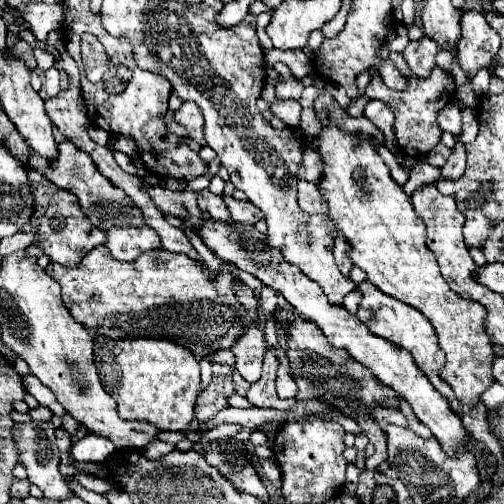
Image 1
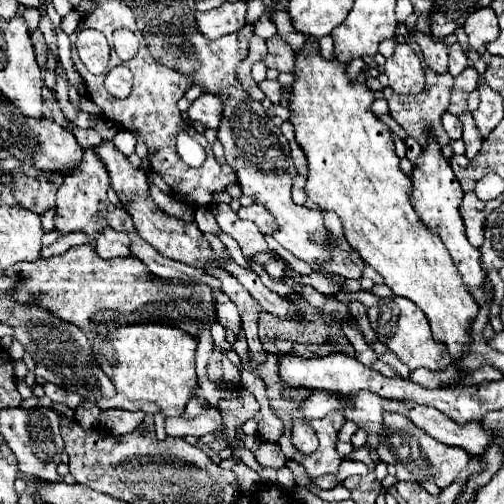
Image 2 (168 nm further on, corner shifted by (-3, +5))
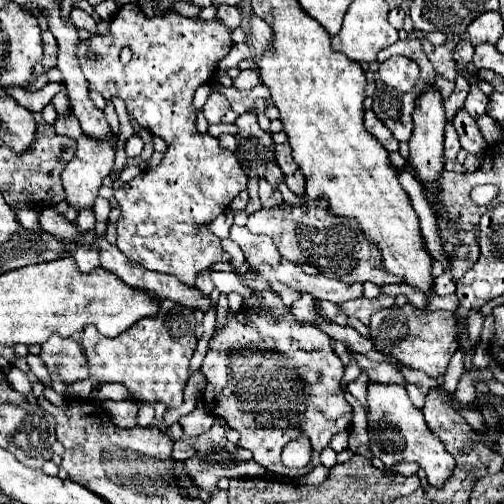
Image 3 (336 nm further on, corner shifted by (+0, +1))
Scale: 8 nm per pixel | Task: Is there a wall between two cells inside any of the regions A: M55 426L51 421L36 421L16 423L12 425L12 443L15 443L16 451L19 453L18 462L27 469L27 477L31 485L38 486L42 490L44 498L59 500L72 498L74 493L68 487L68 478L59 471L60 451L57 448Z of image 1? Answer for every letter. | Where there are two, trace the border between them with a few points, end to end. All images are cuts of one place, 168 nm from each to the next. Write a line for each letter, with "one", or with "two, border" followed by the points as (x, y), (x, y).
A: one

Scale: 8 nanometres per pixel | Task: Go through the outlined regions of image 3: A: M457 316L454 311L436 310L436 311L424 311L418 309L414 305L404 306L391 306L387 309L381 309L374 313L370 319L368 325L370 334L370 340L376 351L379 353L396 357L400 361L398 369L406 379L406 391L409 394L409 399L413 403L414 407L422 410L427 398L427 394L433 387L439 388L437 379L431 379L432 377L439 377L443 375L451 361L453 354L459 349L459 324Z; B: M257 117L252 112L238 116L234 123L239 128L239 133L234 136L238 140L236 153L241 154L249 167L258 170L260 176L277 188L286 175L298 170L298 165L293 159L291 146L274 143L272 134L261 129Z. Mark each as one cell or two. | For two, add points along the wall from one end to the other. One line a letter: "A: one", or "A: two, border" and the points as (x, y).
A: two, border (401, 365), (423, 371), (431, 377)
B: two, border (275, 143), (273, 145), (274, 160), (278, 168), (285, 175)

